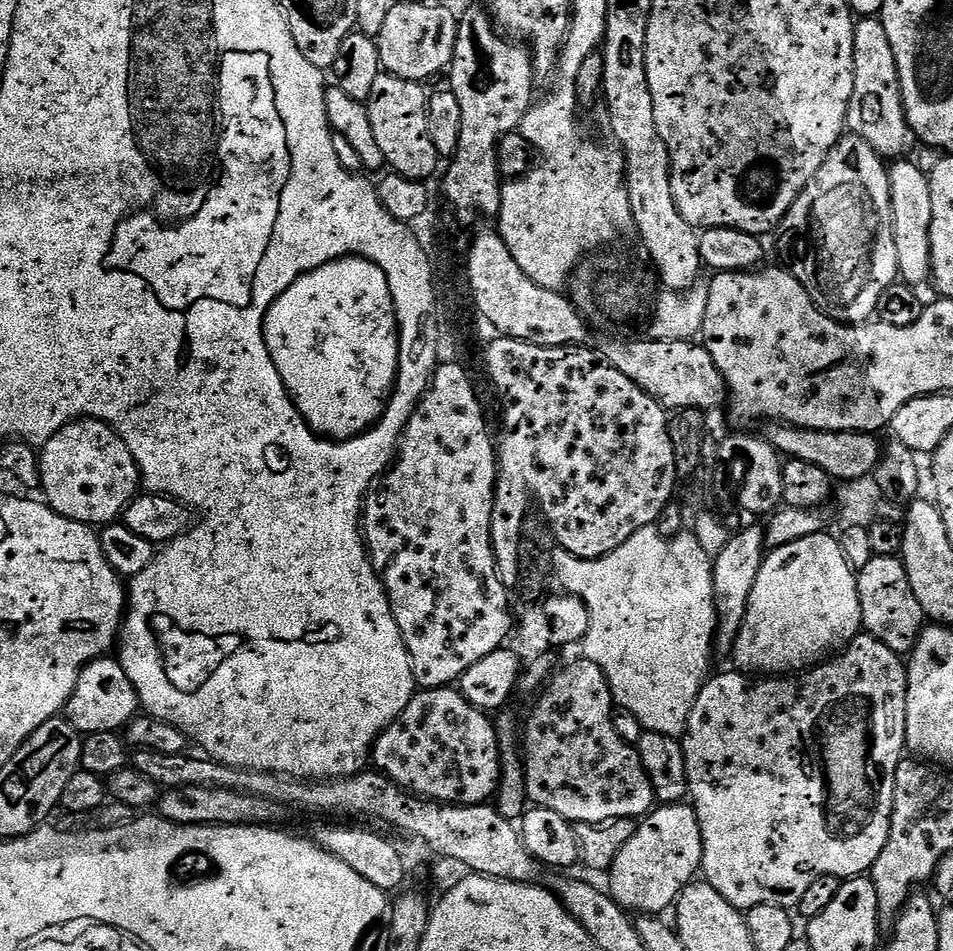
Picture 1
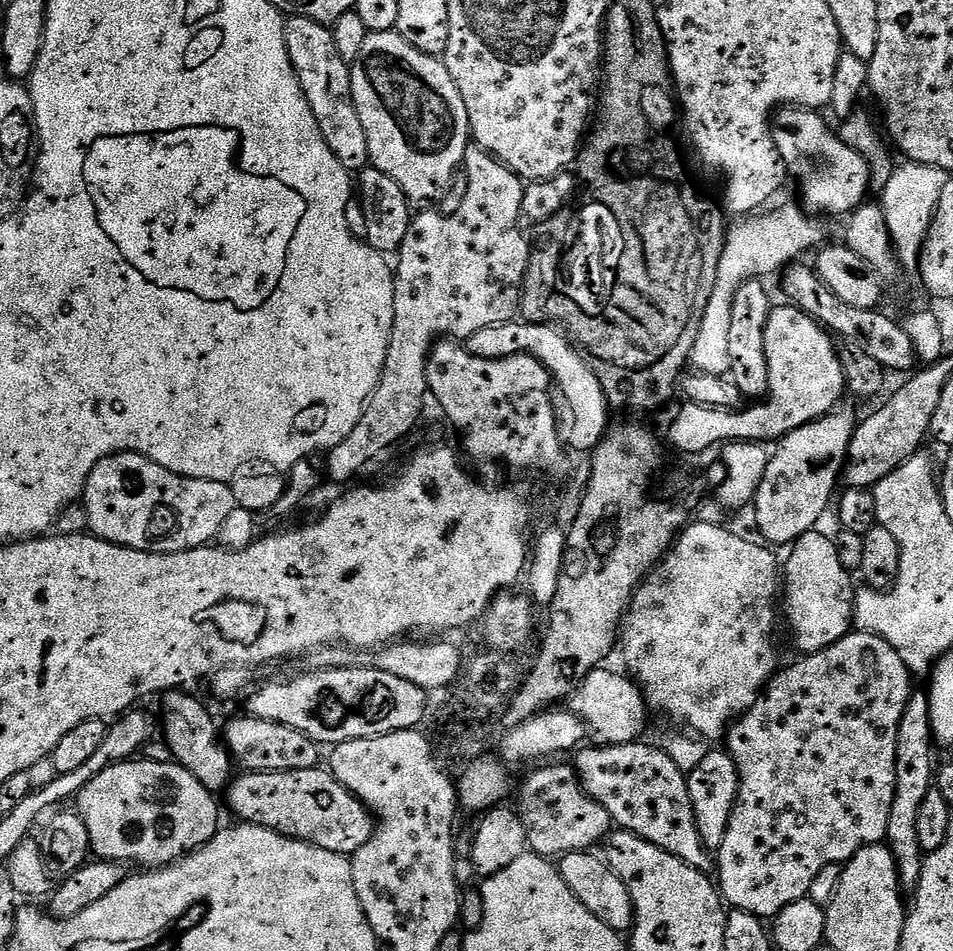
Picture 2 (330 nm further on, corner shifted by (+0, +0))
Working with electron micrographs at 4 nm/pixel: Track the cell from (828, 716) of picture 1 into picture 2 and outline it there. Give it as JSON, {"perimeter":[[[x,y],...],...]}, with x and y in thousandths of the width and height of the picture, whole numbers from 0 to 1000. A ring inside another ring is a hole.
{"perimeter":[[[895,662],[877,677],[872,677],[860,686],[845,689],[836,698],[825,702],[815,706],[806,716],[806,722],[802,725],[797,737],[782,753],[776,754],[762,774],[762,779],[764,778],[762,790],[772,802],[772,809],[776,814],[776,835],[772,841],[772,851],[768,854],[768,860],[760,875],[758,890],[749,900],[750,912],[752,914],[756,912],[753,937],[771,958],[786,959],[799,965],[813,965],[821,956],[829,953],[829,948],[845,945],[854,923],[858,923],[858,919],[863,919],[867,911],[872,909],[885,911],[896,898],[900,898],[900,894],[914,887],[928,887],[931,884],[934,852],[940,838],[942,763],[946,759],[946,751],[959,727],[958,708],[954,707],[951,696],[942,692],[942,683],[938,683],[934,675],[906,662]]]}

